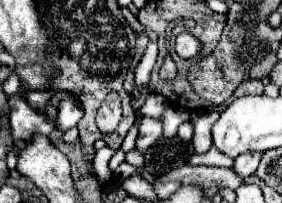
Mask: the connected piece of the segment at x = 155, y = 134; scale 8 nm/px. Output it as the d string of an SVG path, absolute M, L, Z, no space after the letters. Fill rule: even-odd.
M143 117L143 123L139 127L139 137L137 137L137 143L135 143L135 151L139 153L145 153L159 137L161 137L161 123L159 119L153 119L153 117Z

